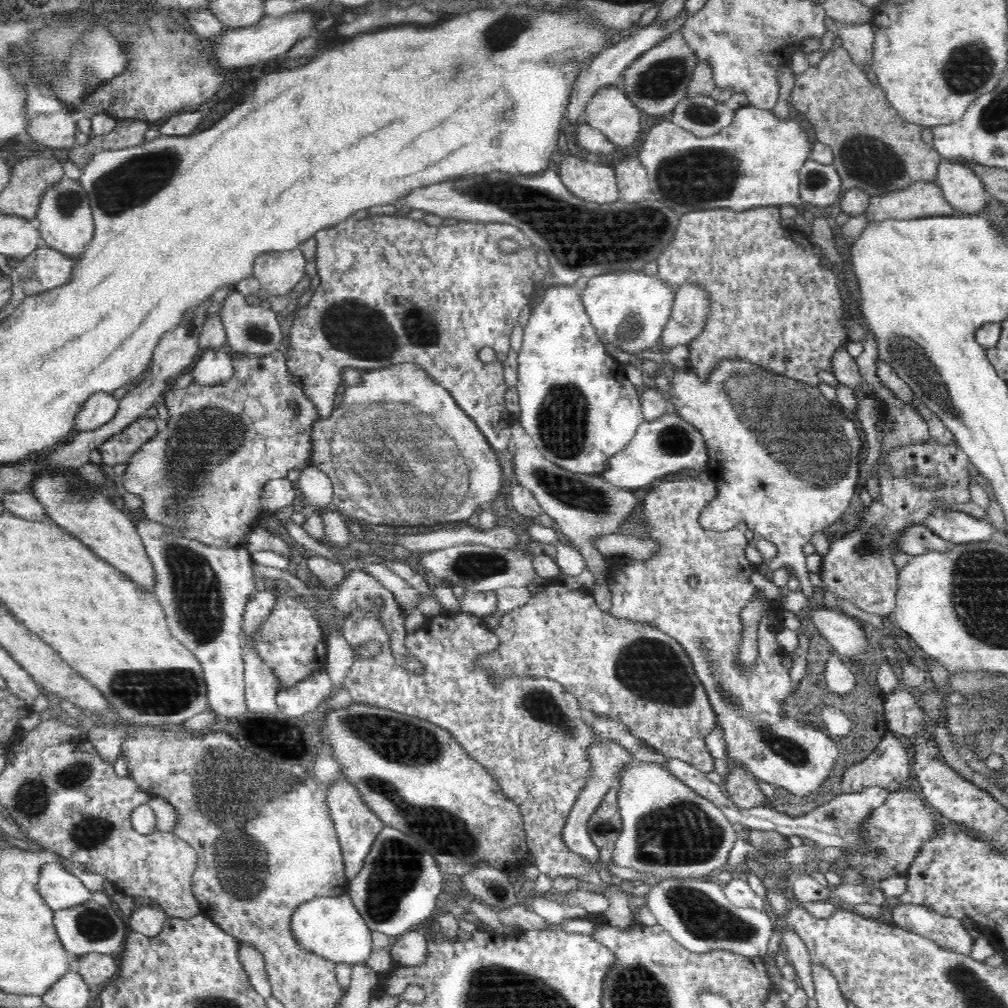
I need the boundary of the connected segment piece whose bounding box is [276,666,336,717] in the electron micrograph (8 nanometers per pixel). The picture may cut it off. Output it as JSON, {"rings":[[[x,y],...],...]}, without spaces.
{"rings":[[[324,666],[324,668],[320,668],[320,671],[312,672],[308,679],[296,684],[296,687],[278,691],[276,704],[280,712],[302,717],[304,713],[312,711],[322,704],[325,701],[324,698],[334,694],[332,690],[336,691],[336,688]]]}

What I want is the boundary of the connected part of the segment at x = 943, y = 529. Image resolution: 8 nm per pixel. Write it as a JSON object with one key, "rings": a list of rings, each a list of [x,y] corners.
{"rings":[[[934,509],[933,513],[926,517],[925,525],[936,536],[955,544],[999,538],[990,521],[949,509]]]}

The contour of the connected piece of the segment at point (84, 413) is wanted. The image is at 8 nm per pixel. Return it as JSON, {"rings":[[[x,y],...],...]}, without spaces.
{"rings":[[[97,392],[91,394],[87,401],[83,402],[79,413],[75,416],[74,429],[78,431],[90,431],[100,428],[112,420],[116,414],[119,400],[113,393]]]}

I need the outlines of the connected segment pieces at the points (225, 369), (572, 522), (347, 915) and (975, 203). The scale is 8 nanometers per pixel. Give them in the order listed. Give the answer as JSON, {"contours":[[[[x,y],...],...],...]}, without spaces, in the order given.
{"contours":[[[[226,348],[205,349],[191,374],[200,385],[216,385],[227,381],[234,376],[232,353]]],[[[517,418],[511,429],[511,436],[514,476],[518,484],[531,492],[541,507],[541,512],[548,514],[556,522],[558,530],[580,551],[585,560],[585,567],[597,575],[601,565],[600,559],[596,556],[598,550],[594,548],[594,538],[606,534],[620,534],[620,526],[630,518],[630,514],[634,514],[638,498],[630,494],[631,490],[608,483],[601,475],[573,473],[550,462],[539,452],[539,448],[524,431]]],[[[348,892],[340,896],[323,896],[300,904],[291,920],[292,935],[300,947],[318,953],[335,963],[366,964],[374,951],[370,929],[358,914]]],[[[941,159],[935,182],[955,209],[974,215],[984,208],[988,195],[985,186],[966,164]]]]}

